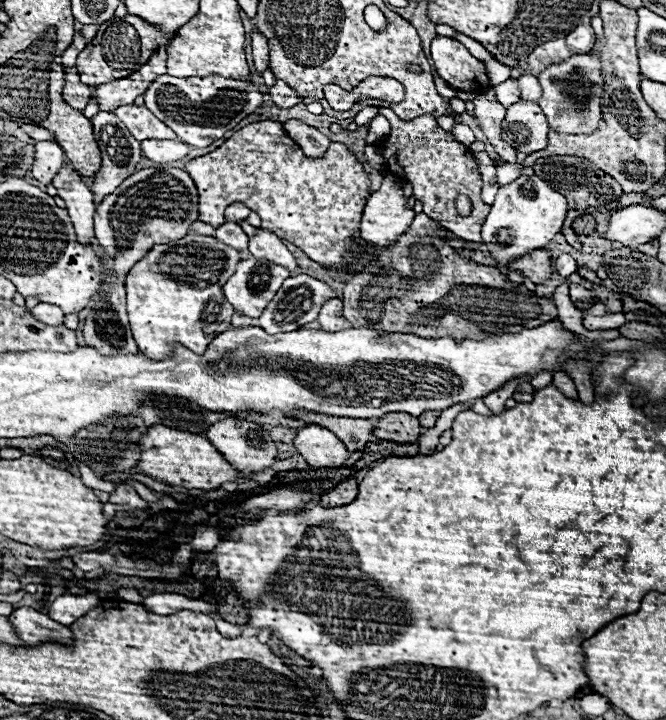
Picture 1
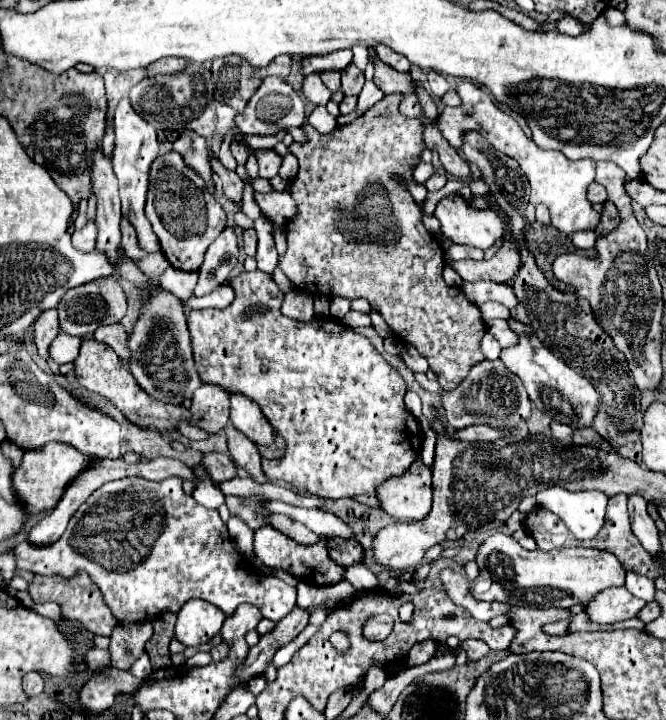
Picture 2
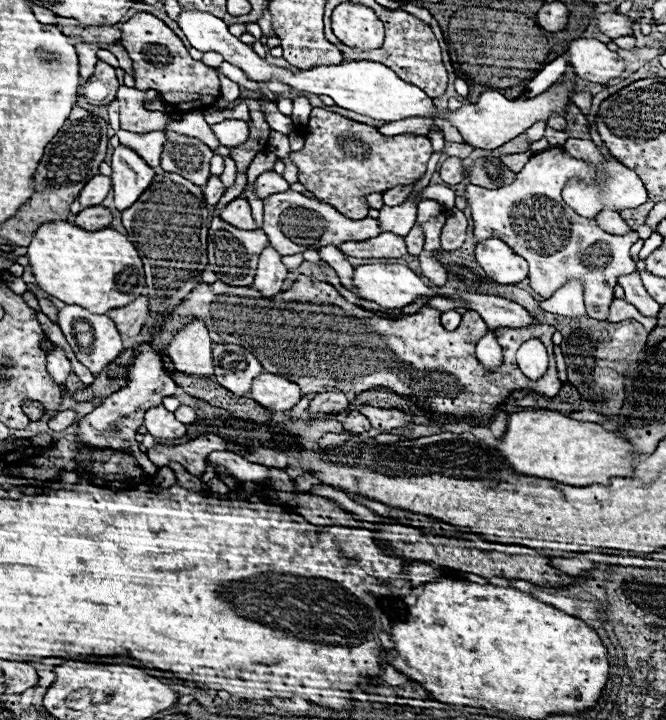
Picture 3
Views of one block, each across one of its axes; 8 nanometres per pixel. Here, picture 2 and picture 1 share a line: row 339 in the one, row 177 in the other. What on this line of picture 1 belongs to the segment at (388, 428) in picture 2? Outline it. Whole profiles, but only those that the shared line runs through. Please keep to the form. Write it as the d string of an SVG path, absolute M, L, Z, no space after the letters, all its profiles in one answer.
M262 120L244 126L214 152L190 160L186 164L186 172L196 182L200 194L200 210L202 210L200 220L214 228L222 224L222 214L226 206L230 206L232 202L242 202L262 218L260 226L262 230L274 232L278 238L292 242L318 264L348 266L348 258L352 258L348 254L348 246L354 242L354 238L360 244L368 244L360 238L358 230L360 230L360 214L368 200L370 184L360 162L344 144L332 142L324 158L308 160L300 150L300 146L284 132L280 122Z

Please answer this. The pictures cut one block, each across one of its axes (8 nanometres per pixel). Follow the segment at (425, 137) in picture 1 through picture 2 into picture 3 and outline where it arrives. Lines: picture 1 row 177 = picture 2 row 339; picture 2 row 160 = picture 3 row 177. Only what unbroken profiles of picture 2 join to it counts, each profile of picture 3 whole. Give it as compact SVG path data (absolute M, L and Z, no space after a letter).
M314 108L306 126L296 126L304 136L304 148L292 152L288 158L298 166L298 182L306 186L318 200L328 202L346 218L366 218L366 196L372 192L386 192L398 184L410 184L426 172L432 144L428 136L398 134L384 136L378 128L350 120L326 108Z

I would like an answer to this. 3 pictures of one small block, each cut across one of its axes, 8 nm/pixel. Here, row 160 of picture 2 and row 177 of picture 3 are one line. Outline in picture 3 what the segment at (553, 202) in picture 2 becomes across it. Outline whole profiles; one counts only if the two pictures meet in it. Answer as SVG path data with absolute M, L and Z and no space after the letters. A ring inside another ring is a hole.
M556 146L544 152L536 152L518 172L514 184L496 190L478 188L474 184L466 186L466 200L474 220L474 236L480 240L500 238L512 246L516 254L526 258L530 266L530 286L542 298L550 298L570 278L584 280L584 302L588 316L596 320L608 320L618 278L636 270L636 264L630 258L630 248L640 238L636 232L622 236L608 234L596 224L596 218L590 220L576 214L562 200L562 188L570 178L578 178L580 182L590 184L594 178L594 168L590 162L566 156L566 152ZM532 196L542 200L530 200ZM600 256L612 256L612 260L596 260Z

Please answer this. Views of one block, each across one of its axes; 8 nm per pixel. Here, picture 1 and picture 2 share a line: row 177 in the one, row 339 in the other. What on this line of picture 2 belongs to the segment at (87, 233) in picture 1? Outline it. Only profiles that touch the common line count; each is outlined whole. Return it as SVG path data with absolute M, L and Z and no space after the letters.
M64 332L58 334L58 338L50 344L50 358L56 362L56 364L66 364L66 362L74 362L76 356L78 356L78 350L80 350L80 344L82 344L82 338L76 338L76 336L68 336Z

